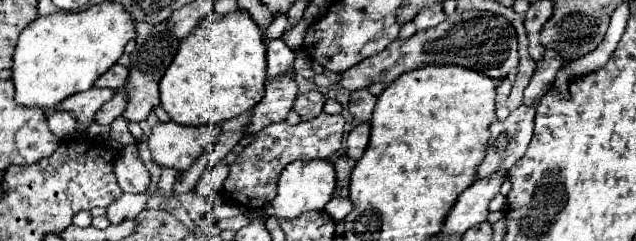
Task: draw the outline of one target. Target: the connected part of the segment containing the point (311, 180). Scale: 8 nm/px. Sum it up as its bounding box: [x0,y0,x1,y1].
[263,160,335,218]

